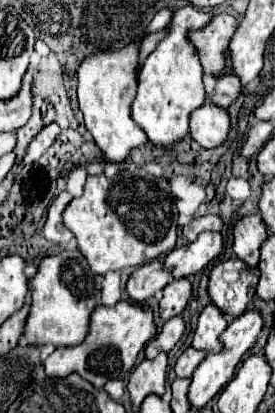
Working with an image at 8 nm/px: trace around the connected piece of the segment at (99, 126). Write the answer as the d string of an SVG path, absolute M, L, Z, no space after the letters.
M125 45L123 49L113 53L91 55L83 59L83 63L77 69L79 77L77 95L79 95L79 109L85 117L85 127L91 133L97 147L103 151L103 155L113 163L125 161L131 151L147 143L145 133L131 119L131 103L137 91L137 79L135 79L137 53L139 45Z

